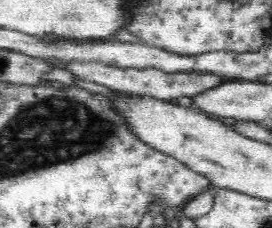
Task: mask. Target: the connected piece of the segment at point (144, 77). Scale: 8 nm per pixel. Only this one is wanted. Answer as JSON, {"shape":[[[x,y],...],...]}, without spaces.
{"shape":[[[41,57],[40,60],[44,60],[44,63],[48,64],[50,68],[64,70],[69,74],[73,74],[75,78],[80,78],[80,80],[103,84],[107,88],[120,90],[121,93],[133,93],[133,95],[149,96],[168,101],[180,97],[195,96],[195,94],[203,93],[226,80],[217,74],[200,73],[197,71],[167,73],[156,68],[121,68],[97,61],[79,61],[77,59],[65,61],[55,57]]]}

